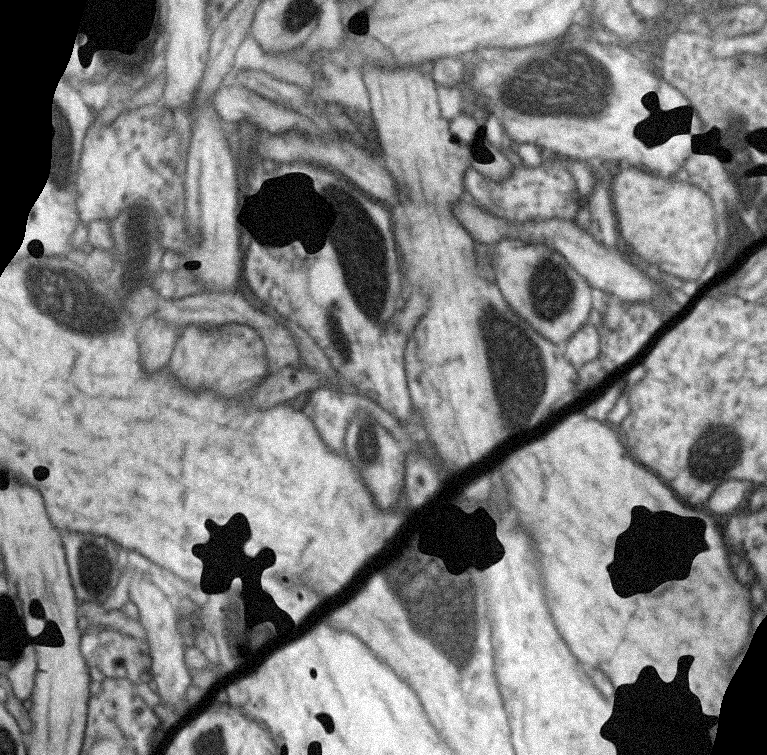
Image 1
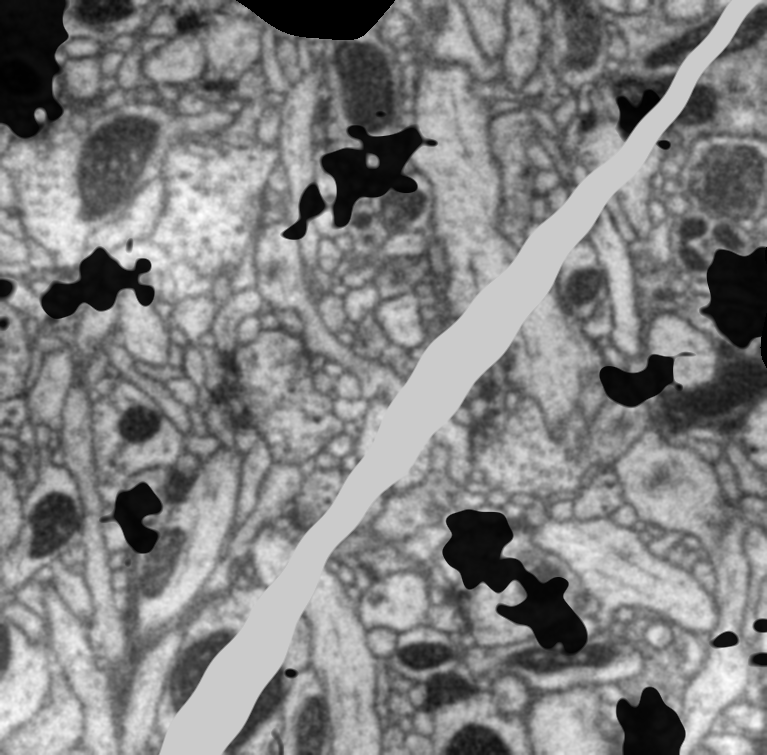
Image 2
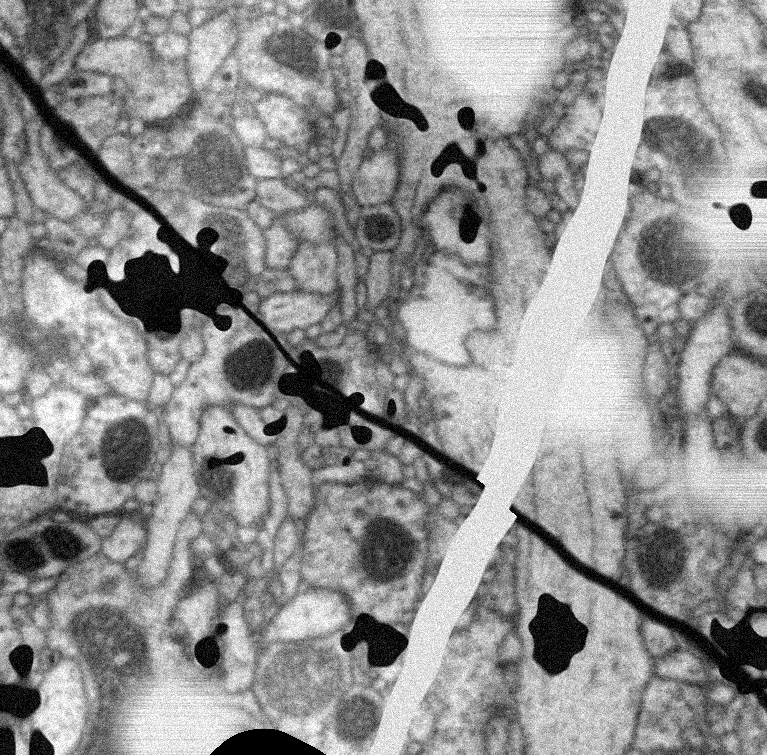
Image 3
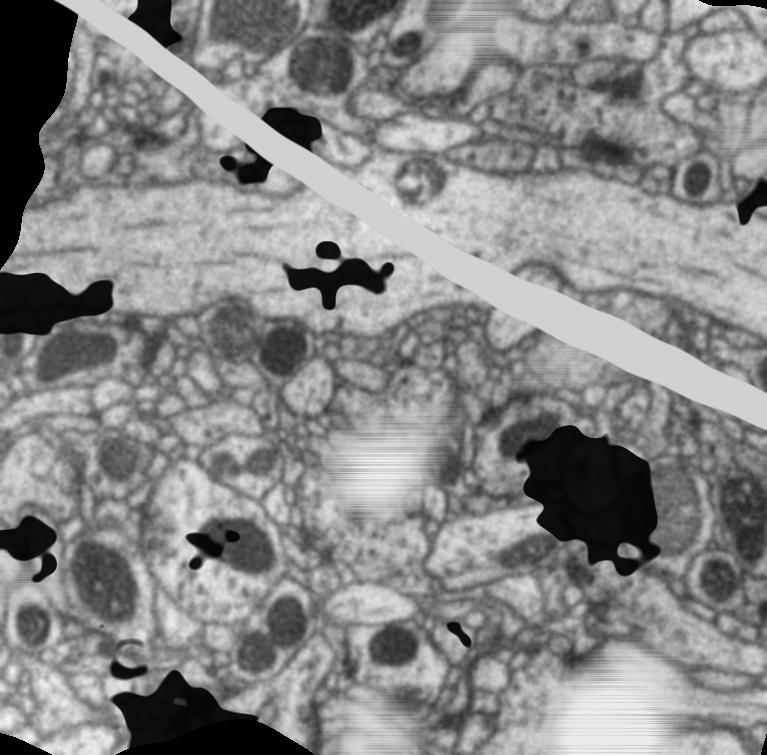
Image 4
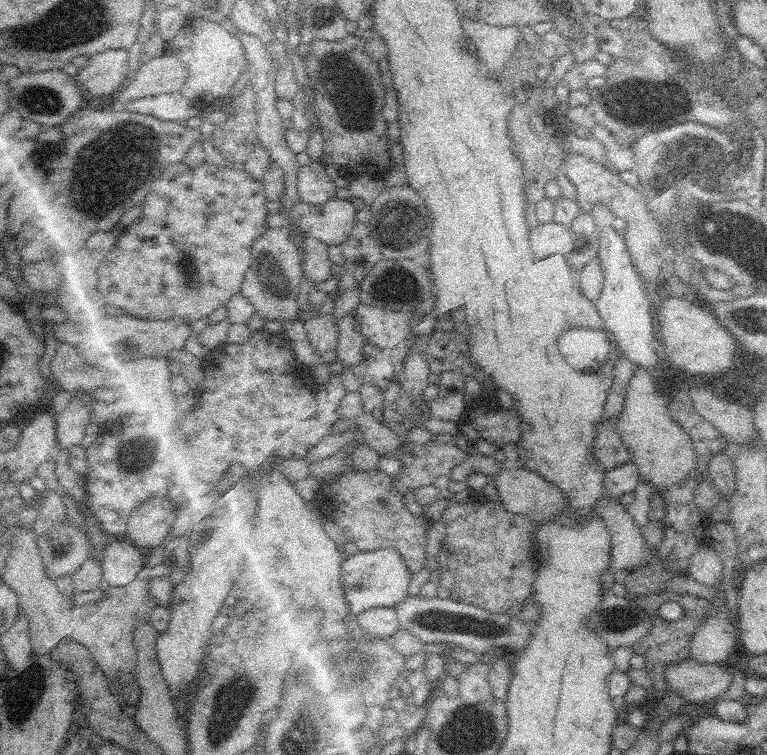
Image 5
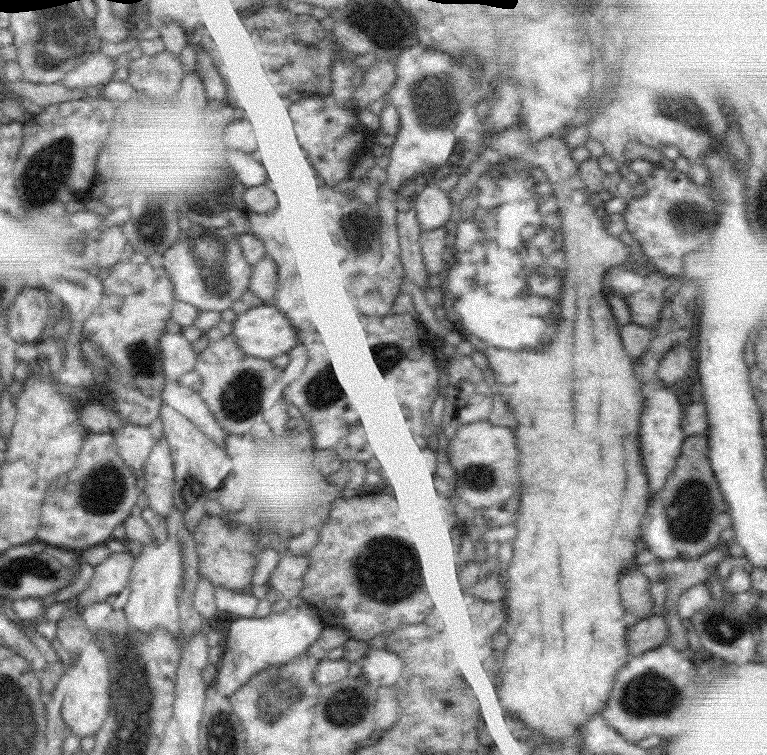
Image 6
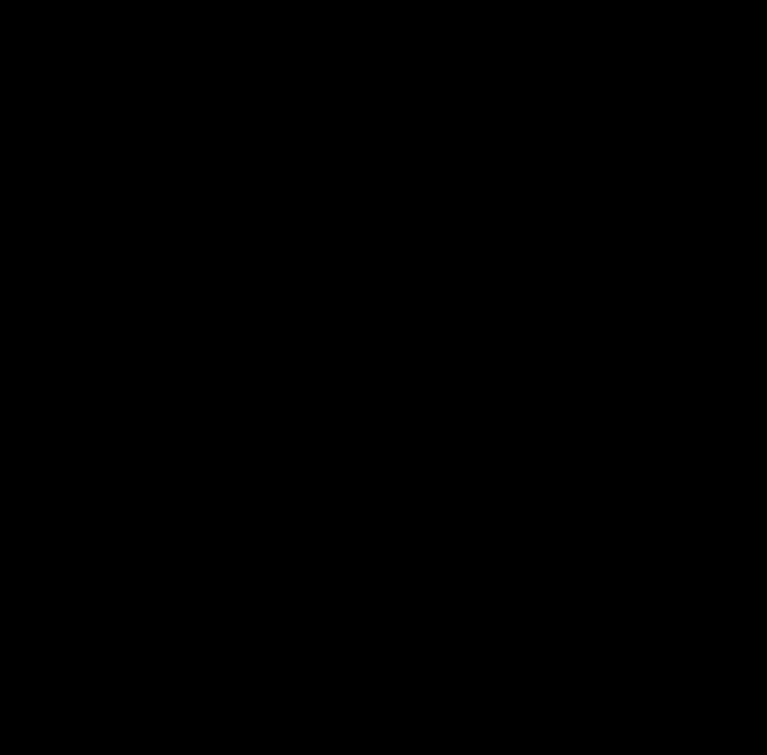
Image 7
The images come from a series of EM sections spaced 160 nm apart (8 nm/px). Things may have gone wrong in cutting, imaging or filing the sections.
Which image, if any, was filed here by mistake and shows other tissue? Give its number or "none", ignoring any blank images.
1

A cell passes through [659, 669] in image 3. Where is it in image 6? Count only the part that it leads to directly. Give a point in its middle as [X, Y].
[644, 634]

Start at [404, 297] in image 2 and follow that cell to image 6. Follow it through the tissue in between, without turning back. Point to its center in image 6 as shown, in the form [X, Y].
[261, 332]

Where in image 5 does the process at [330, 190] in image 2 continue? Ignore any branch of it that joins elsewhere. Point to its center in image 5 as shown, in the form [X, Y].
[314, 186]

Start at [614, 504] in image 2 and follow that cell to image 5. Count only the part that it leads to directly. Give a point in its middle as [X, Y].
[611, 453]

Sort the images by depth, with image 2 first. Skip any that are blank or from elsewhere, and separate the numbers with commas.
2, 5, 4, 3, 6

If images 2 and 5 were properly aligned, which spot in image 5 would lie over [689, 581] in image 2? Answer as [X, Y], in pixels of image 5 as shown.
[684, 554]

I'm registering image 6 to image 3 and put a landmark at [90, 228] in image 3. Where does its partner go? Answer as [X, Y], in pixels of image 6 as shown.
[75, 265]

